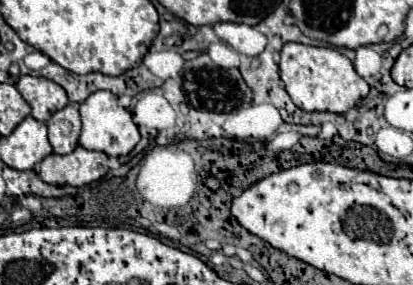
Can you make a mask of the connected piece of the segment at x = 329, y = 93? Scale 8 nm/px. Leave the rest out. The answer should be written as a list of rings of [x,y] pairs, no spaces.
[[[286,43],[280,51],[280,79],[296,107],[302,111],[346,113],[370,91],[368,83],[356,75],[352,61],[332,47],[312,47],[302,43]]]

